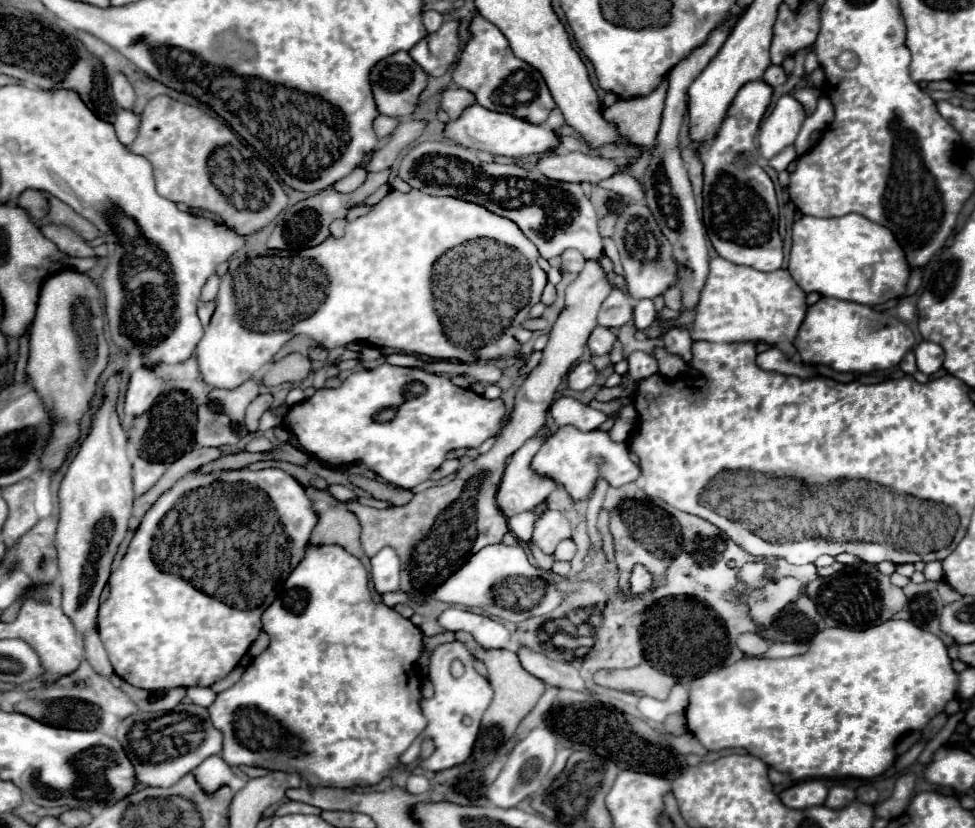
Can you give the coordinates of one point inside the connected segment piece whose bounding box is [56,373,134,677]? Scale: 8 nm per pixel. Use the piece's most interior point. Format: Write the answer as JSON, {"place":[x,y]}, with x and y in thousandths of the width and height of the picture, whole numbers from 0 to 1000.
{"place":[98,598]}

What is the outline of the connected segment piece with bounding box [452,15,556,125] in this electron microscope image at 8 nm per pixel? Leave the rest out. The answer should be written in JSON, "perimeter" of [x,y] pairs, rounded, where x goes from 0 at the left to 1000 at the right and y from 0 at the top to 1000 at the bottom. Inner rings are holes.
{"perimeter":[[[488,18],[484,21],[480,30],[482,50],[478,52],[468,83],[464,88],[464,98],[472,107],[480,107],[482,112],[488,115],[488,124],[494,127],[496,132],[511,134],[511,136],[521,136],[531,144],[537,144],[546,151],[556,151],[560,149],[564,134],[570,129],[556,91],[535,71],[531,71],[523,57],[519,45],[511,37],[509,30],[498,25],[496,21]],[[552,98],[554,98],[554,120],[552,120]]]}

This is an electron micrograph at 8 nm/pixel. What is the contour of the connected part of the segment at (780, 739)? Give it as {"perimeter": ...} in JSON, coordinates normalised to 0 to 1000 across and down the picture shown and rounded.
{"perimeter":[[[907,750],[903,755],[878,762],[878,760],[845,760],[833,769],[833,779],[829,789],[808,796],[759,796],[749,806],[732,808],[708,825],[706,832],[706,854],[704,854],[704,876],[706,883],[726,905],[726,907],[738,907],[738,905],[765,905],[769,912],[782,917],[788,926],[794,926],[802,934],[808,934],[812,943],[825,943],[825,941],[845,941],[845,938],[882,938],[882,941],[894,941],[905,936],[919,917],[917,900],[923,888],[946,880],[956,866],[968,859],[968,851],[981,839],[983,832],[983,813],[976,808],[976,798],[970,789],[970,779],[954,762],[944,760],[942,755],[935,755],[935,750]]]}

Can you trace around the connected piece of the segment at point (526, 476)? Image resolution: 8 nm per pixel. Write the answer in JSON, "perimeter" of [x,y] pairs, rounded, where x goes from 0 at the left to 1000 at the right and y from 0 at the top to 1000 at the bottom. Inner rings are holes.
{"perimeter":[[[554,518],[550,528],[542,530],[521,557],[519,562],[519,569],[517,569],[517,576],[515,576],[515,583],[513,583],[513,591],[511,591],[511,612],[515,615],[515,620],[519,624],[527,624],[531,620],[537,620],[537,617],[546,617],[550,610],[554,610],[570,588],[570,583],[562,576],[552,576],[546,571],[544,566],[544,554],[548,552],[548,547],[554,542],[554,537],[558,535],[558,530],[562,528],[560,518]],[[525,559],[525,562],[523,562]]]}

